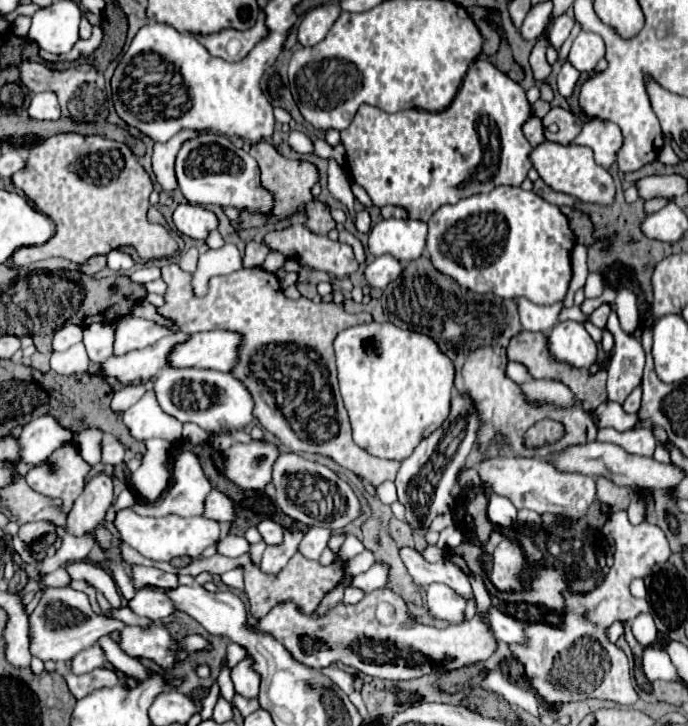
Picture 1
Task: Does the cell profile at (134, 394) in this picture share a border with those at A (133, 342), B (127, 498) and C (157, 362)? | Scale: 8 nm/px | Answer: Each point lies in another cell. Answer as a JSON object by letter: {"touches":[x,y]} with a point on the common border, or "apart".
{"A":"apart","B":"apart","C":{"touches":[131,383]}}

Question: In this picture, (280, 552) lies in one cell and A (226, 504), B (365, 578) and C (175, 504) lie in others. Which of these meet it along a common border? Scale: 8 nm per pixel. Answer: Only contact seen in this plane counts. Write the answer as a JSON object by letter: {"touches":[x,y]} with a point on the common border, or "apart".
{"A":"apart","B":"apart","C":"apart"}

